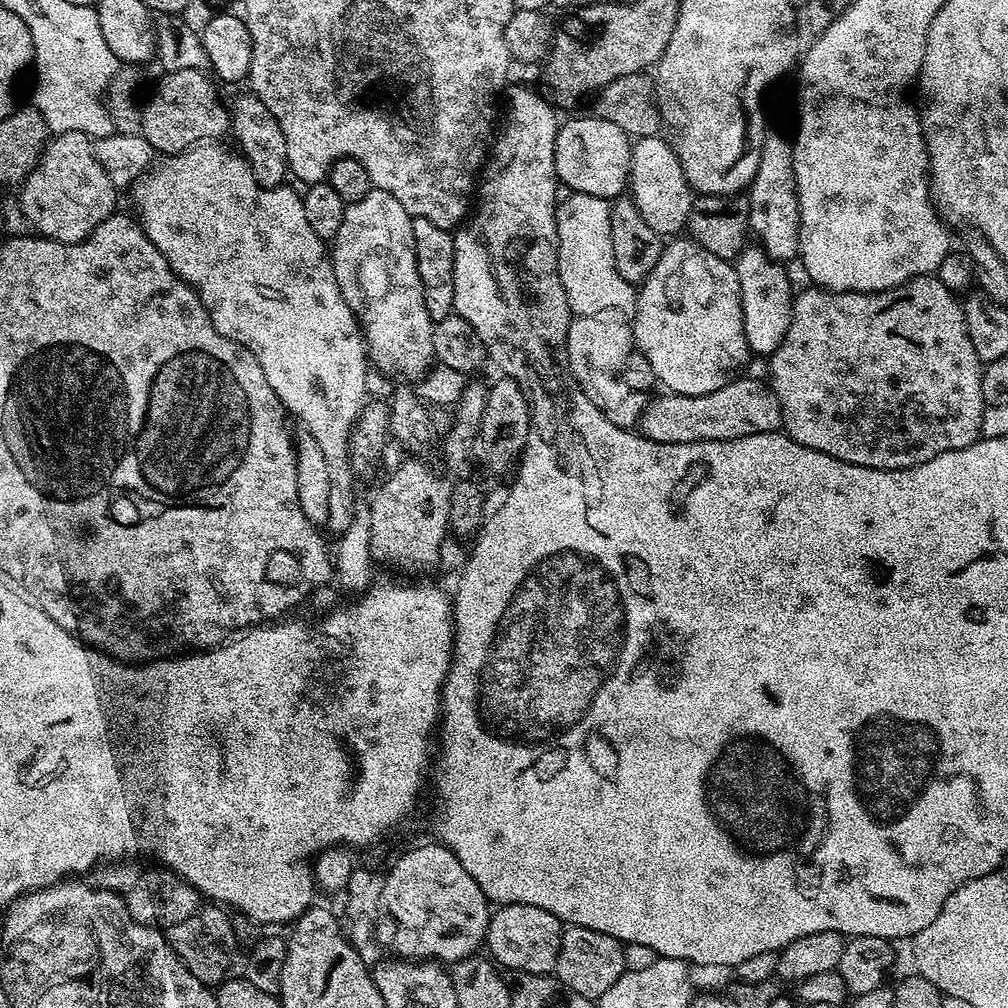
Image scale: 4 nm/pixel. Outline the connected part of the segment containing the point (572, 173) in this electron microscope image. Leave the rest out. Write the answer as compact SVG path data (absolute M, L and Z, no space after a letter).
M591 114L577 120L564 120L556 135L554 162L556 179L570 186L573 192L594 194L598 198L611 201L629 187L630 166L632 165L633 141L614 122L606 122Z

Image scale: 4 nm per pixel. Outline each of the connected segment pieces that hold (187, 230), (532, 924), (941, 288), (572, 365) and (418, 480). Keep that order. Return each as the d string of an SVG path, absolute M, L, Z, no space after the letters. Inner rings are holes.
M220 142L198 144L194 148L187 148L185 152L165 155L161 159L164 161L161 162L160 160L155 166L150 167L143 176L135 180L130 188L132 204L136 207L134 216L135 219L139 220L140 227L144 229L144 232L150 238L150 242L154 242L154 246L158 246L158 250L162 250L162 258L166 258L166 262L170 262L170 266L176 273L198 294L202 306L206 306L206 310L210 314L210 322L214 322L214 330L218 330L218 334L246 346L246 350L250 350L250 354L254 354L254 358L258 358L258 366L262 366L262 374L266 374L266 382L270 382L270 390L274 390L274 394L280 399L281 405L291 415L293 412L301 420L302 428L318 440L318 445L321 446L322 452L325 454L326 467L330 472L329 518L326 528L329 533L332 531L333 534L341 534L350 525L358 507L352 486L352 466L348 460L350 461L349 437L354 431L356 421L360 419L360 413L364 410L366 403L364 395L368 392L370 360L364 343L364 334L360 327L360 321L356 319L356 315L352 313L350 306L346 306L346 298L342 298L338 278L334 278L329 249L326 247L325 241L320 240L318 234L314 234L310 221L306 218L301 193L288 188L289 186L263 188L255 180L251 166L244 156L235 151L232 153L230 149L223 148L222 145L223 143Z
M525 904L499 905L488 917L488 934L486 952L501 969L509 968L512 974L525 972L531 976L547 976L555 973L560 949L562 922L550 910L542 910L542 906L526 906Z
M939 275L915 276L913 280L881 292L830 292L819 286L810 287L793 299L790 330L786 330L786 338L782 338L778 350L774 350L772 355L767 357L767 361L767 379L770 381L772 393L778 398L783 431L794 442L810 450L830 454L830 458L838 458L854 466L898 470L930 462L930 458L938 458L938 454L962 450L981 439L982 414L986 407L982 398L984 370L978 353L970 342L964 305L958 299L957 293L950 291L941 282Z
M617 309L600 315L573 317L567 330L568 372L586 398L605 412L618 406L625 397L627 388L621 374L626 358L634 350L634 343L631 319Z
M404 458L388 472L380 489L367 505L370 516L370 554L373 561L389 560L392 564L405 564L408 568L428 568L440 560L440 547L450 536L448 519L453 485L443 480L432 468L427 468L420 458Z

